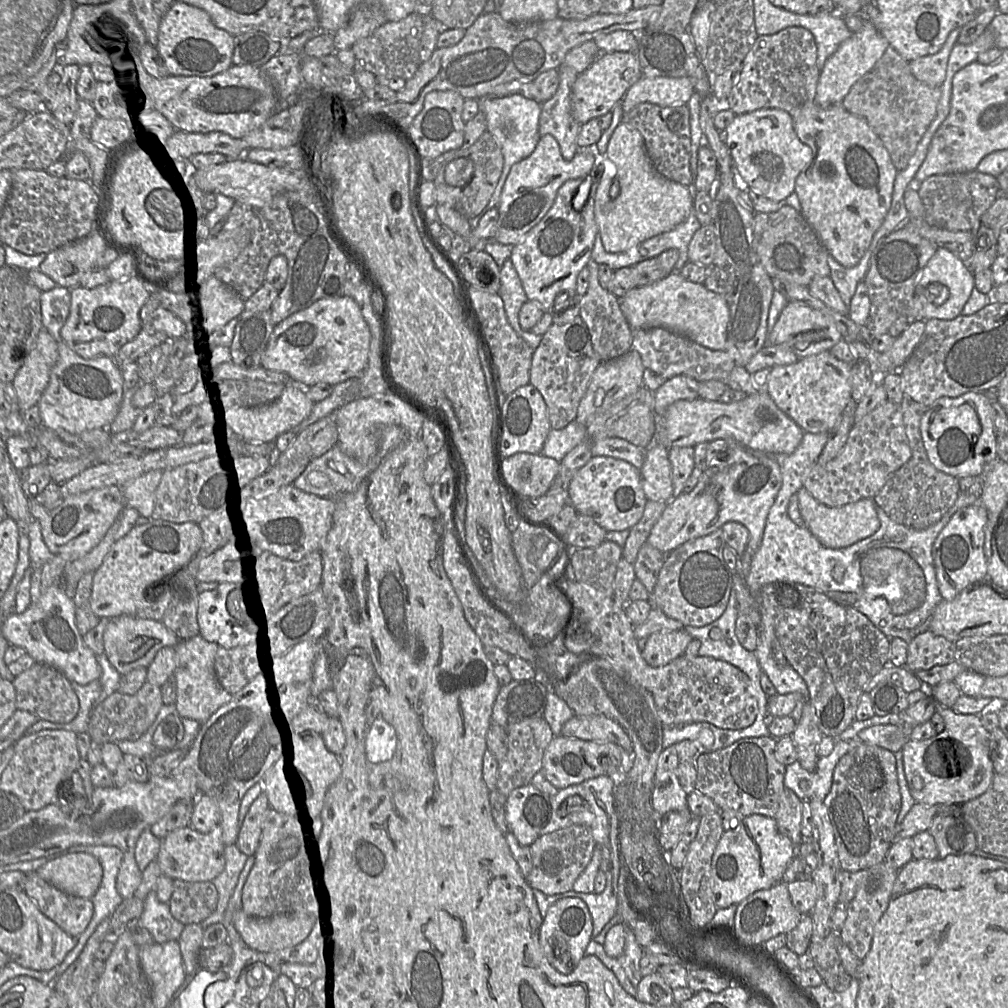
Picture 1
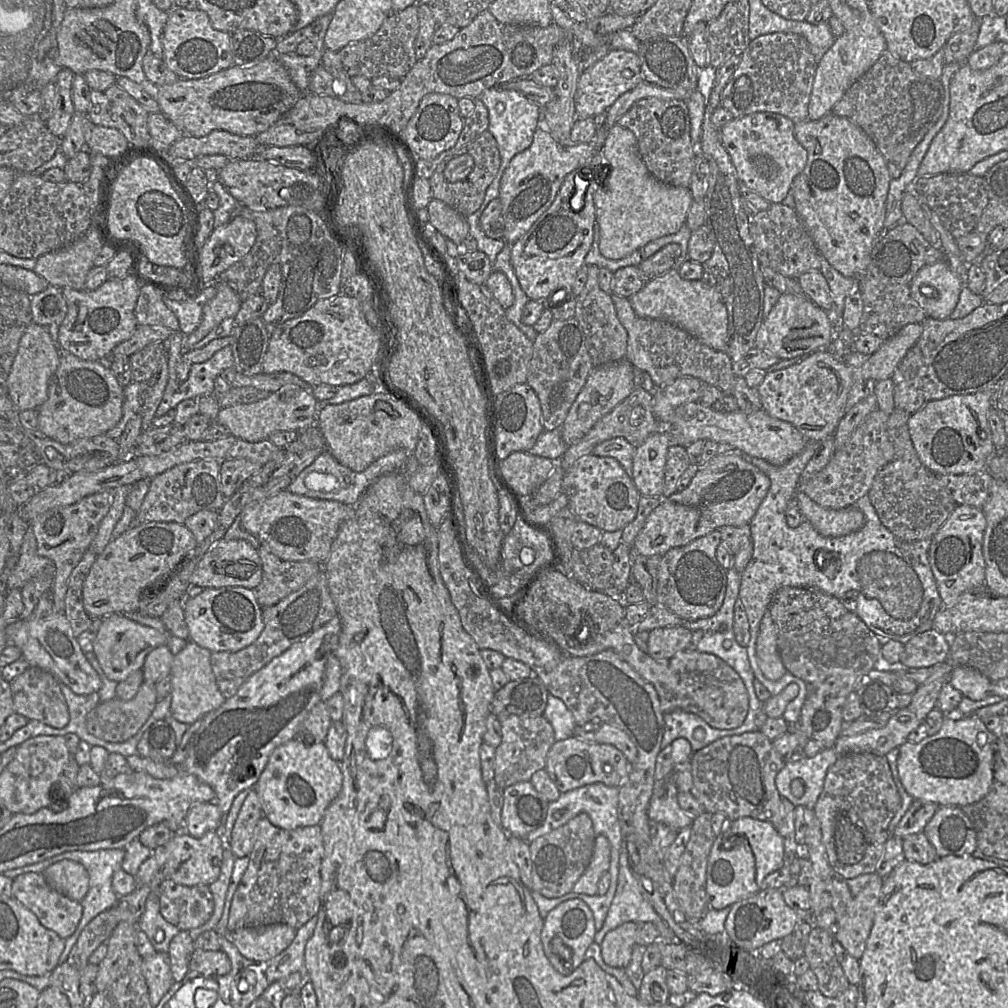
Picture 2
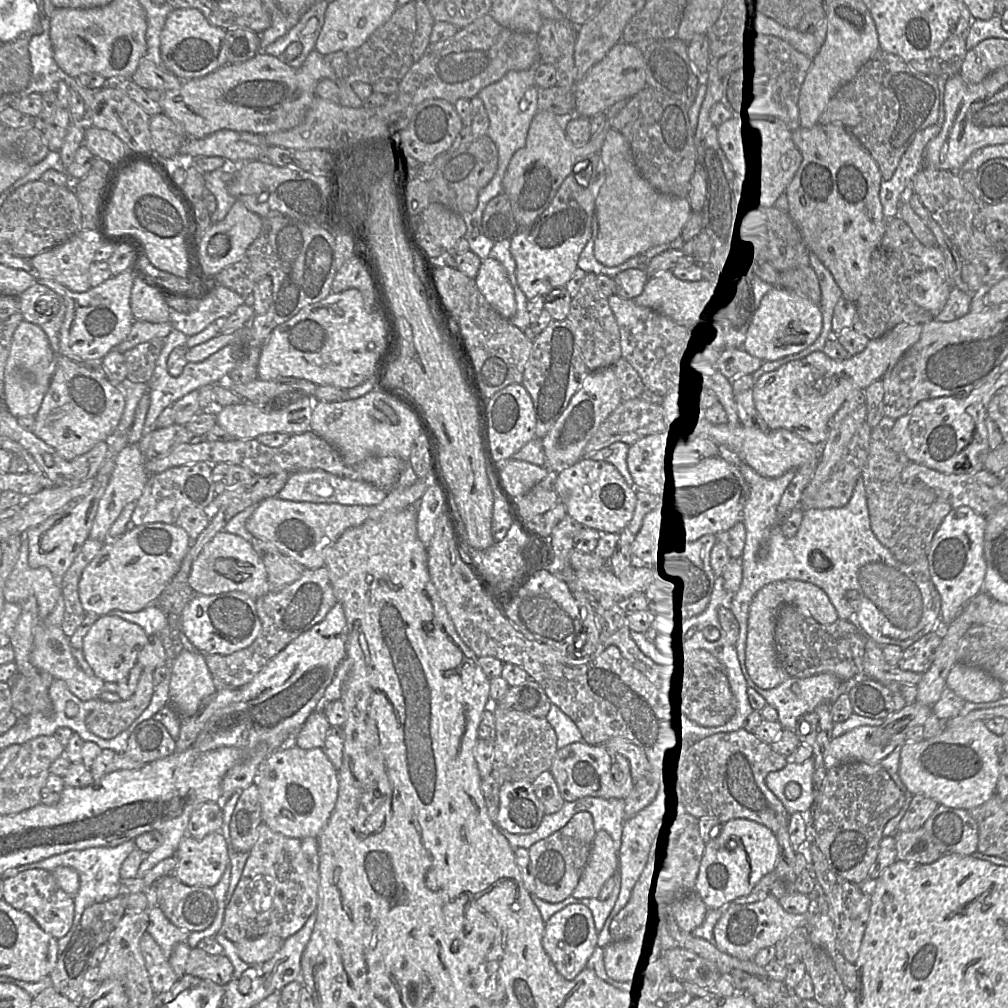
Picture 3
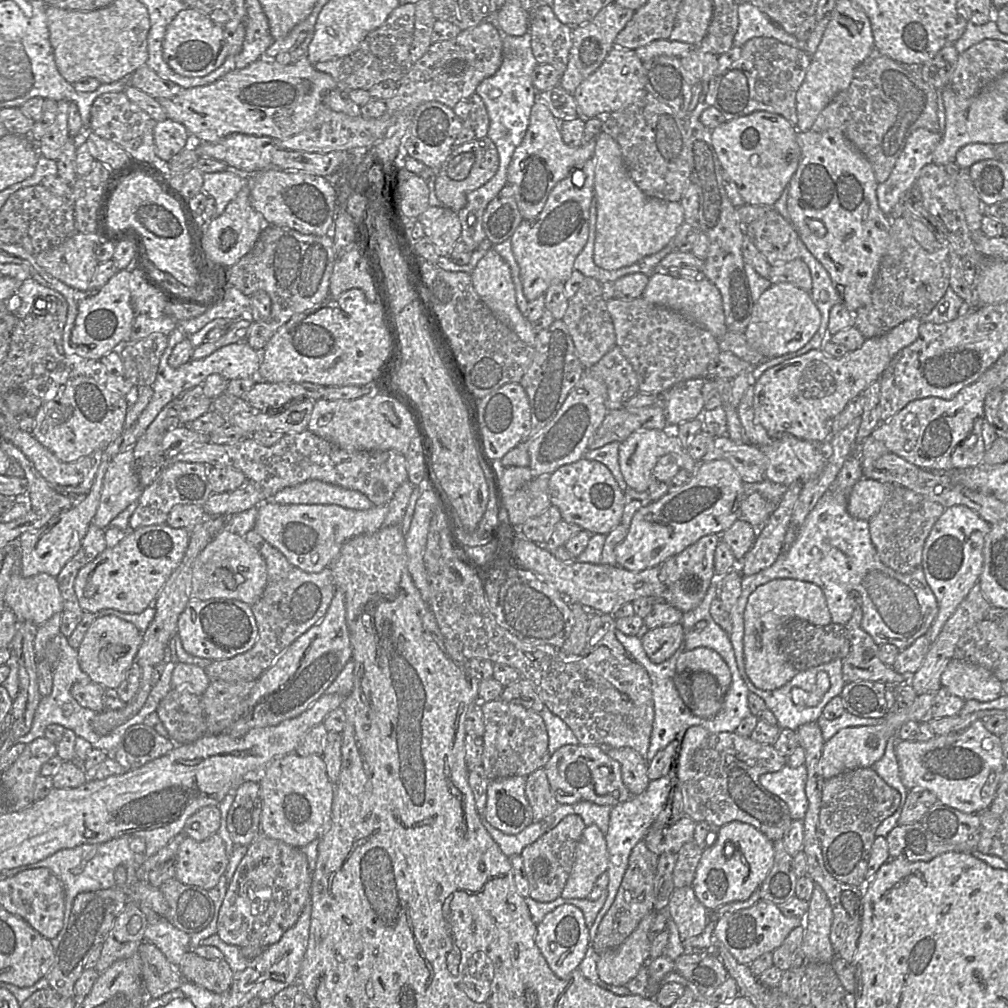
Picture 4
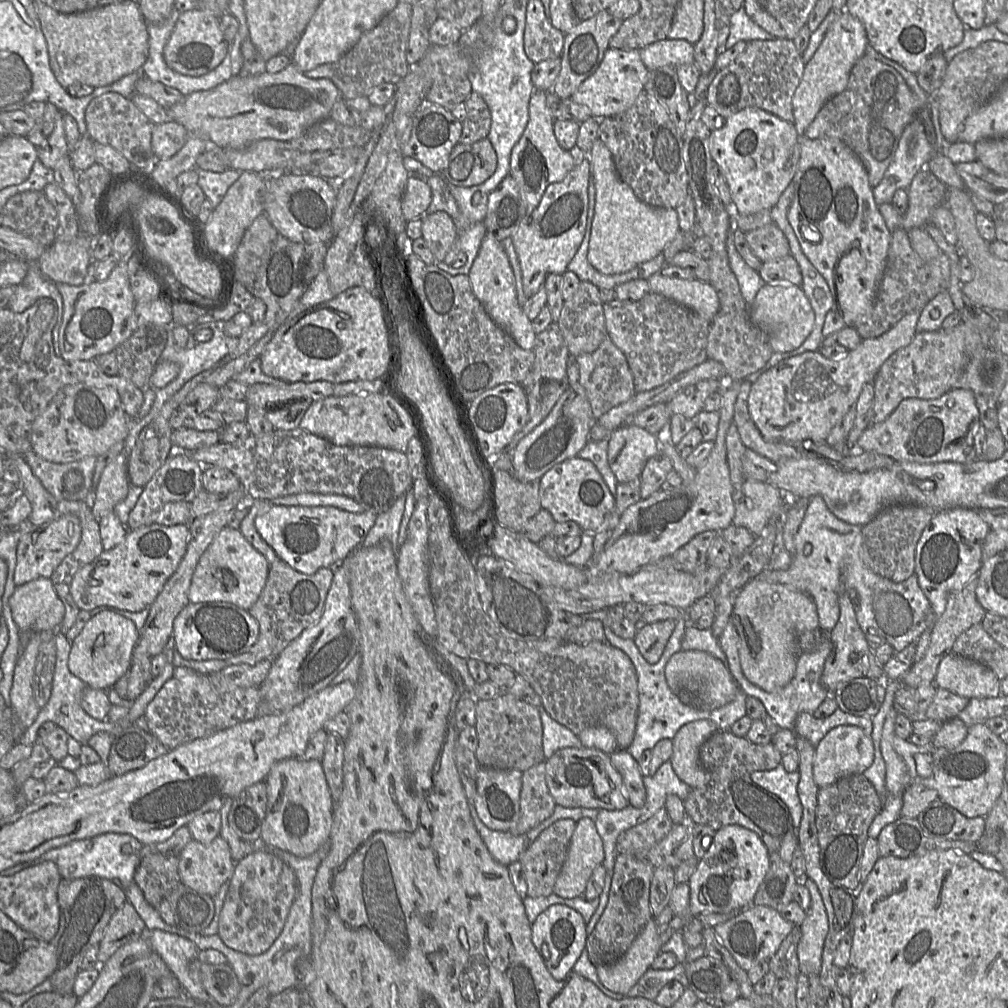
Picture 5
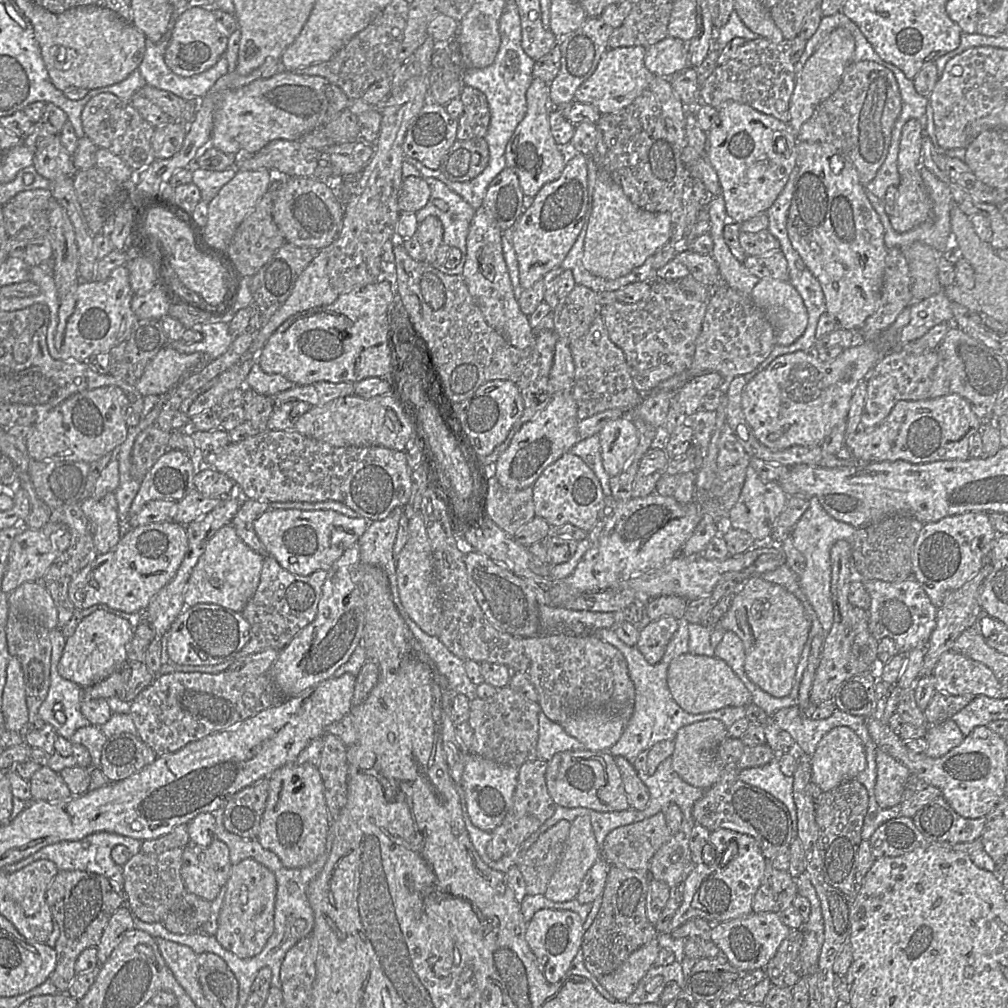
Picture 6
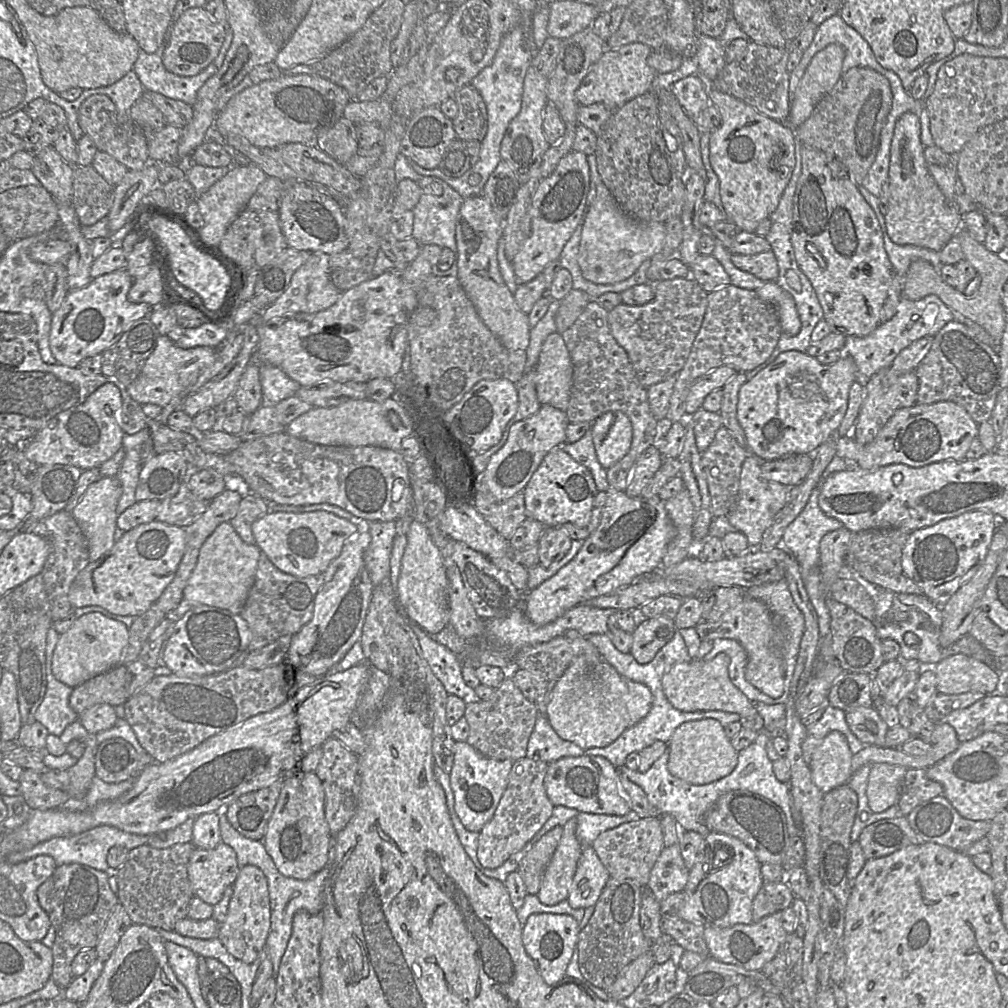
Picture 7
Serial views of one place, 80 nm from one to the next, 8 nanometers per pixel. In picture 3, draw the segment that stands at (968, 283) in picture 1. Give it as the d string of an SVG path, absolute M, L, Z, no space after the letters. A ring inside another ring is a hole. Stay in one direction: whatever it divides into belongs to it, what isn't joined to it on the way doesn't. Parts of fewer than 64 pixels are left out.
M935 270L918 273L910 283L909 297L918 306L936 317L945 307L952 284Z

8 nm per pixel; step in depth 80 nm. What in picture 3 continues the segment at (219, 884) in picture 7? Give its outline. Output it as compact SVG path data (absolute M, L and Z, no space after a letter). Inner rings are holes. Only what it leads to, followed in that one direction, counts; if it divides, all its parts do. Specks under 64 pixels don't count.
M220 831L201 840L186 835L180 841L173 874L188 886L212 888L221 879L230 860L230 847Z

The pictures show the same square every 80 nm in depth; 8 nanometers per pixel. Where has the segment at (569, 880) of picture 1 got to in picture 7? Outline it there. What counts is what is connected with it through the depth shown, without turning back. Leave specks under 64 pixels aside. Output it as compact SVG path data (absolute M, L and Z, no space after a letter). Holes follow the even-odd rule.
M556 826L542 836L520 862L520 872L527 893L539 892L543 874L563 835L563 826Z

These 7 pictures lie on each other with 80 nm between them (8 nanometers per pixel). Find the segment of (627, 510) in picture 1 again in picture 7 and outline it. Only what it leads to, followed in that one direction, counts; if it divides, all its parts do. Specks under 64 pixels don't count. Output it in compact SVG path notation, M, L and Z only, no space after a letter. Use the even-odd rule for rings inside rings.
M556 447L544 457L522 492L527 518L539 521L545 527L572 523L587 528L598 489L591 472L561 447Z

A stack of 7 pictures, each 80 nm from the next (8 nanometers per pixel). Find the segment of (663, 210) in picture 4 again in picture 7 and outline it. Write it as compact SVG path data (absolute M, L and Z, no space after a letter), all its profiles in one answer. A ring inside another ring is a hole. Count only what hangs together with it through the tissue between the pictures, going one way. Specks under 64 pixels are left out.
M602 181L596 185L595 199L582 226L577 255L582 276L596 284L622 282L631 277L645 260L662 251L665 236L664 223L639 222L626 215Z

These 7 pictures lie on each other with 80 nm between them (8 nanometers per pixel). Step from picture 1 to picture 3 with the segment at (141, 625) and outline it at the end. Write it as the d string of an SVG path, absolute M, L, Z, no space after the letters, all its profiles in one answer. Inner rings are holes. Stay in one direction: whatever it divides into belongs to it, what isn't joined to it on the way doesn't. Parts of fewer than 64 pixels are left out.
M100 616L83 639L82 652L96 677L104 682L118 683L137 663L137 657L149 636L139 625L118 616Z

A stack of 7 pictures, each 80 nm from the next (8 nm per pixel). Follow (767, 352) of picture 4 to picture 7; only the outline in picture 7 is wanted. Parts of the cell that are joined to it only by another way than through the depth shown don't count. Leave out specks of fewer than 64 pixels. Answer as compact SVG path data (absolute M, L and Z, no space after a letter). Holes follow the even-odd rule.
M768 281L756 290L757 295L777 309L783 333L794 336L801 329L801 321L793 296L781 288L776 282Z

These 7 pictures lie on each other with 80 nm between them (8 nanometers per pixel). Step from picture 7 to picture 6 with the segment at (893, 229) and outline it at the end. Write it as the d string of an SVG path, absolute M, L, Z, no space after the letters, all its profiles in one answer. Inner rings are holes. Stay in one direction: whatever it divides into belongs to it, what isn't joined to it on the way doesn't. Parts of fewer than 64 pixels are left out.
M909 119L903 126L897 167L900 181L897 187L898 195L891 210L889 220L897 233L907 232L931 217L932 203L920 174L922 148L922 128L918 119Z

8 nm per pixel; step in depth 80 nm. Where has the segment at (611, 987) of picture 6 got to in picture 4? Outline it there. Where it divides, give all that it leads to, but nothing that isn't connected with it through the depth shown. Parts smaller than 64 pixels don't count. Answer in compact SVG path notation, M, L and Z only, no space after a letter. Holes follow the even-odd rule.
M655 911L647 914L620 946L599 955L597 973L603 982L625 986L649 961L651 941L648 933L656 914Z

